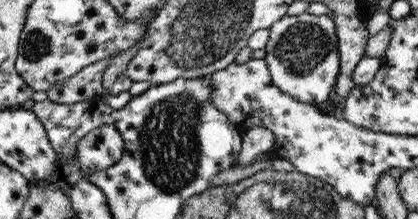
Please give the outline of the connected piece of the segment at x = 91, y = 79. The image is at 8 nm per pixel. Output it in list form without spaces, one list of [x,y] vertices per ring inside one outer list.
[[[113,58],[97,61],[81,69],[71,78],[54,84],[46,91],[51,102],[59,104],[75,104],[87,99],[98,99],[105,89],[102,85],[102,76]]]

